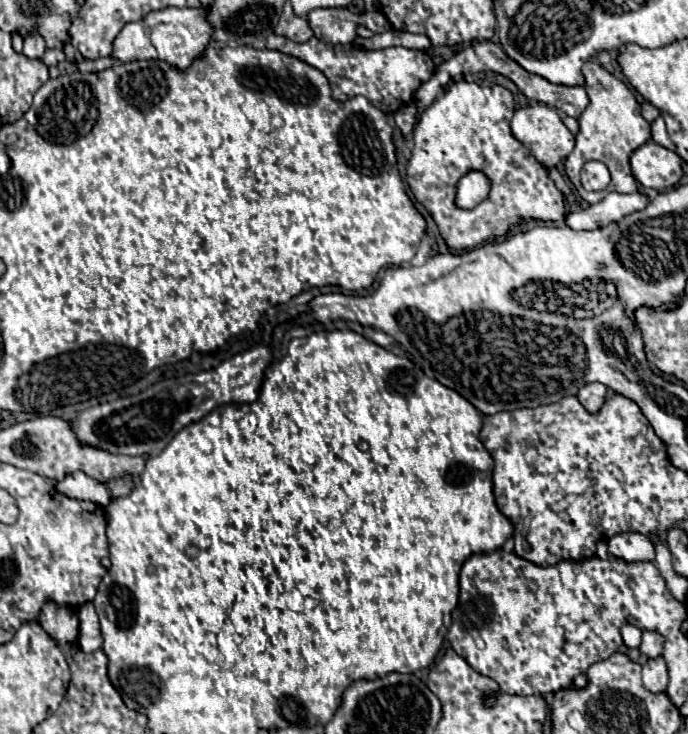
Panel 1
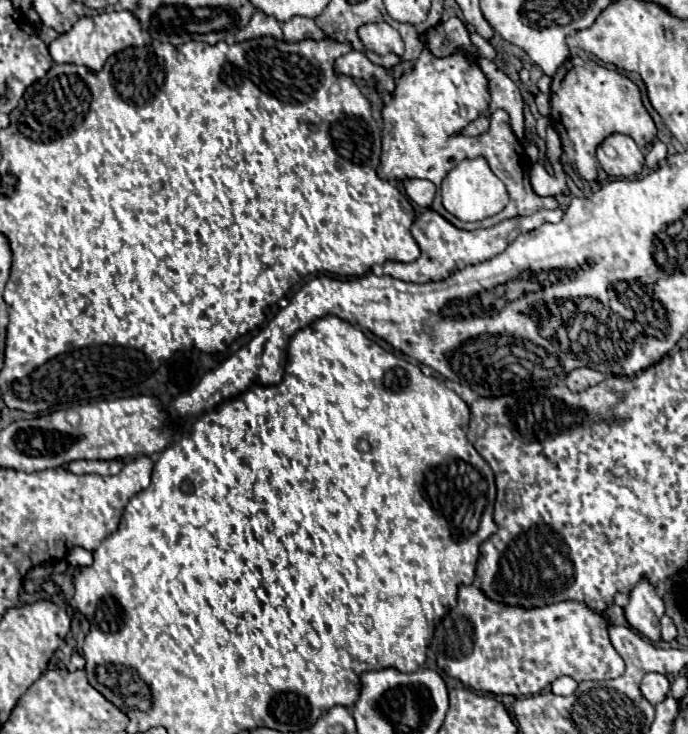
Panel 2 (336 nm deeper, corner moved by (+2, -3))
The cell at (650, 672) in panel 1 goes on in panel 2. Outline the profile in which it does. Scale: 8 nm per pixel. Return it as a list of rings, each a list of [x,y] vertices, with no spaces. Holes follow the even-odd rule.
[[[647,673],[641,683],[641,693],[651,705],[661,703],[669,695],[669,681],[661,673]]]

